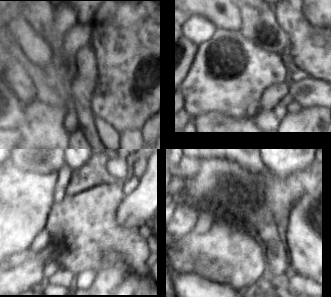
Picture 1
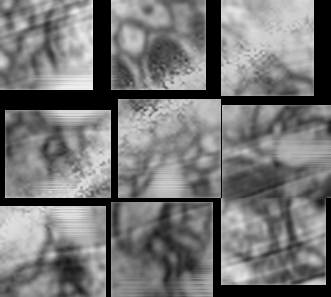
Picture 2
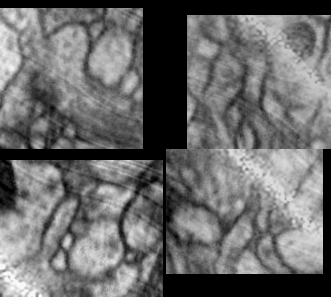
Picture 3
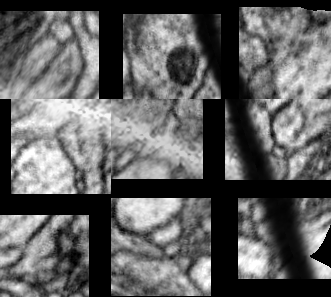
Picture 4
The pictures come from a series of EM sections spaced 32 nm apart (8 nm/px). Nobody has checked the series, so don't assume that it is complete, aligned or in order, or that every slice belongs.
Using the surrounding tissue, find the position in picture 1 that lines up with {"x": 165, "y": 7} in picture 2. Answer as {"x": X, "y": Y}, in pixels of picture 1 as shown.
{"x": 238, "y": 11}

